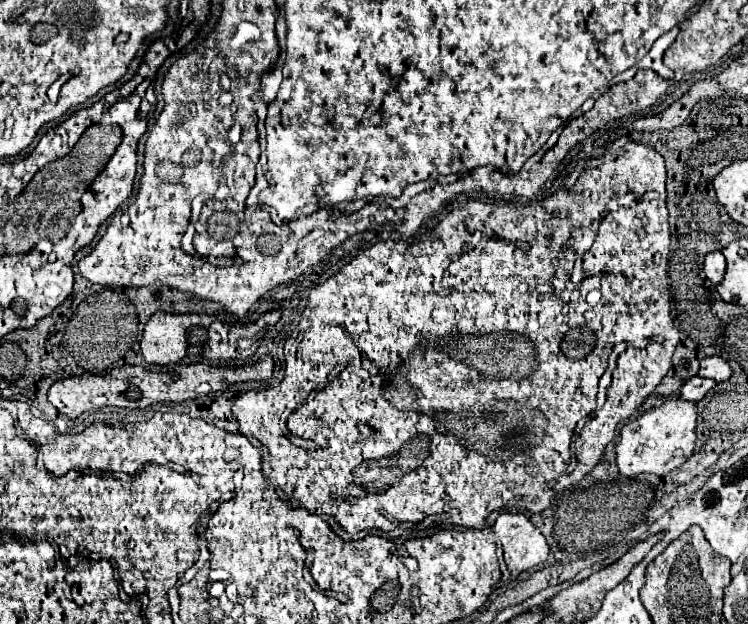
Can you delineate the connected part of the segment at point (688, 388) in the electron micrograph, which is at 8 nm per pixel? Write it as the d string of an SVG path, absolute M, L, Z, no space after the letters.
M691 376L687 378L683 384L681 384L681 392L679 392L679 398L681 400L701 400L717 382L709 380L709 378L701 378L701 376Z

